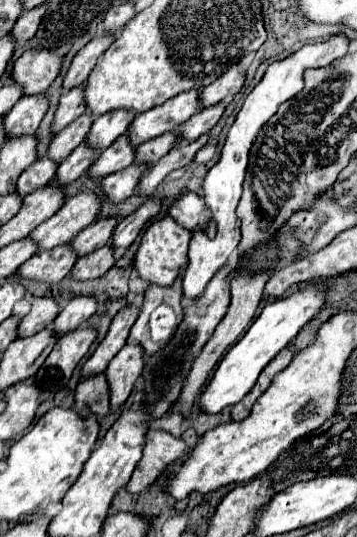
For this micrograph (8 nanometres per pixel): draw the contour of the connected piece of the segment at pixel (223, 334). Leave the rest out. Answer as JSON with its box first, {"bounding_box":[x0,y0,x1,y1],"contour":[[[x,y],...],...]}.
{"bounding_box":[173,271,271,415],"contour":[[[255,271],[255,275],[251,275],[251,277],[235,275],[235,277],[231,279],[231,295],[233,295],[233,297],[231,297],[229,311],[227,311],[227,315],[223,317],[223,321],[217,325],[213,337],[211,337],[211,339],[207,341],[207,345],[203,347],[201,355],[193,361],[191,373],[189,373],[189,377],[187,377],[187,381],[185,381],[183,391],[181,391],[181,399],[173,405],[173,409],[181,411],[183,415],[189,415],[189,409],[193,407],[193,401],[195,401],[195,397],[197,397],[197,393],[199,393],[199,389],[201,389],[201,385],[205,383],[205,379],[209,377],[209,373],[213,371],[213,367],[217,365],[217,361],[219,361],[219,359],[227,353],[227,349],[239,339],[239,335],[243,333],[243,329],[245,329],[245,327],[249,325],[249,321],[253,319],[255,309],[259,307],[261,293],[263,293],[263,287],[265,287],[269,275],[271,275],[271,271]]]}

